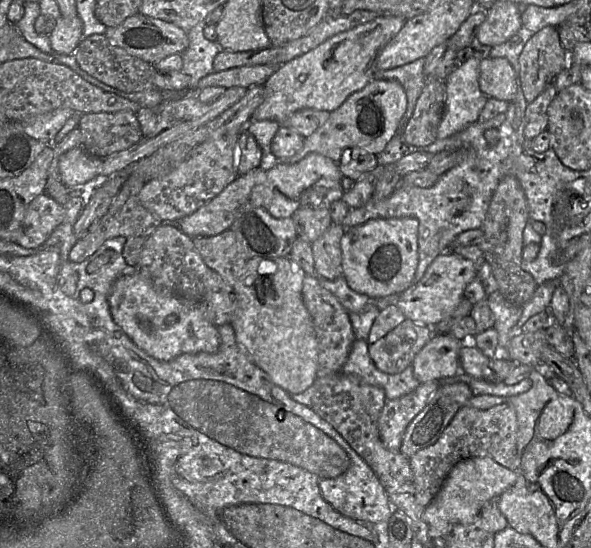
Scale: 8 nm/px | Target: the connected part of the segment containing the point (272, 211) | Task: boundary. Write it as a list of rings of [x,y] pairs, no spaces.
[[[312,152],[294,164],[274,162],[263,174],[263,180],[256,184],[248,201],[264,208],[272,217],[285,219],[300,207],[302,197],[314,188],[332,189],[342,181],[338,163],[319,153]]]

